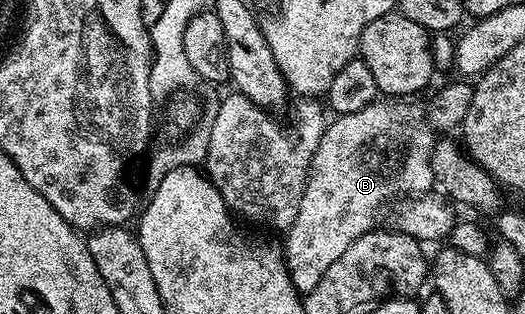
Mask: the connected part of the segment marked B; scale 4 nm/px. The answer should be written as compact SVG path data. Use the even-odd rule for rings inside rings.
M379 98L364 106L364 110L356 110L356 114L335 115L327 123L320 146L316 146L316 154L312 154L304 198L300 198L300 214L296 214L296 222L292 222L285 233L286 265L298 293L310 292L312 286L320 282L324 270L348 250L353 240L365 232L375 231L377 224L374 223L385 204L393 205L403 198L429 193L435 187L430 159L436 136L429 123L410 124L410 103L406 98Z

